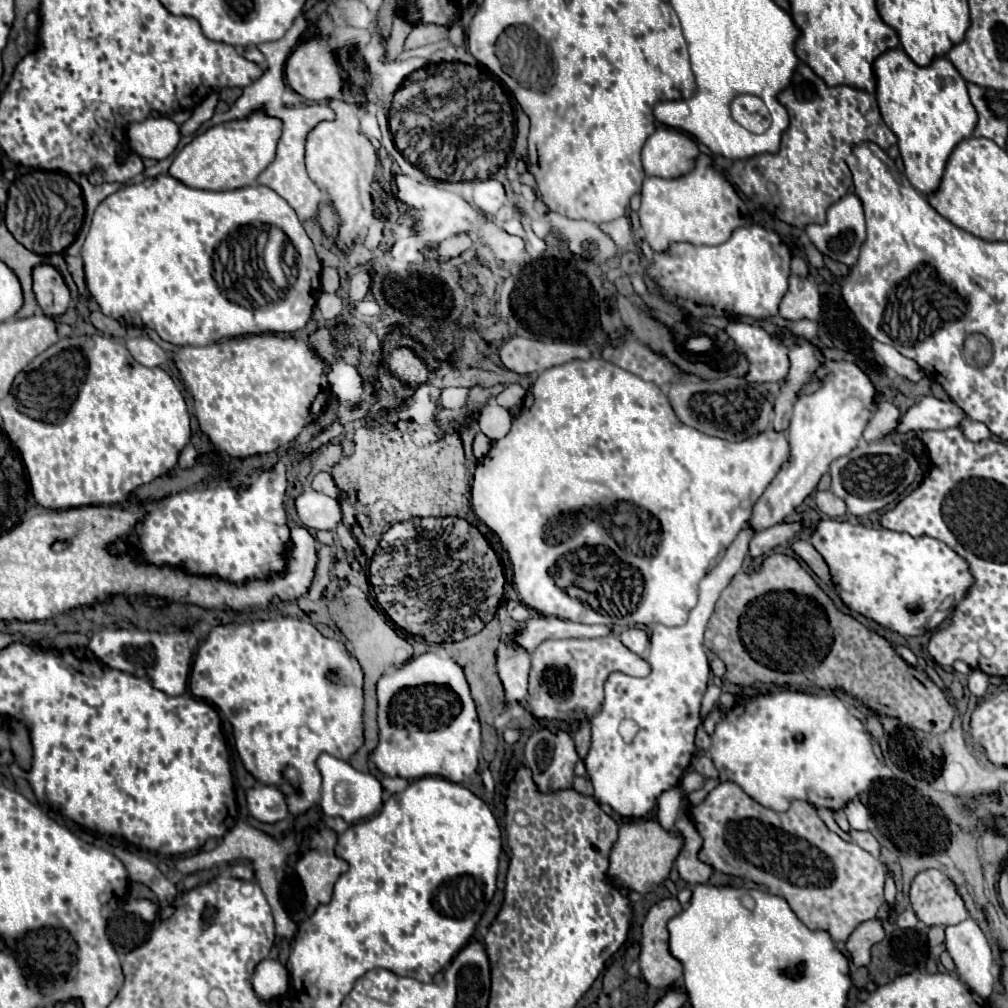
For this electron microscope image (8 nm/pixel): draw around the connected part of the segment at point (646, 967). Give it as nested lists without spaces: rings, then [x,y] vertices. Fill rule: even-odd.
[[[664,898],[654,904],[642,924],[642,952],[640,968],[644,980],[654,988],[668,988],[682,976],[680,960],[672,958],[668,950],[666,922],[680,914],[682,906],[676,898]]]

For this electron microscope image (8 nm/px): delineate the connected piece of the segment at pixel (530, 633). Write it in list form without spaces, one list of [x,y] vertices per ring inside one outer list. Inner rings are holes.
[[[536,616],[526,622],[524,632],[516,634],[516,640],[522,648],[534,650],[540,642],[550,638],[600,638],[610,634],[610,626],[586,626],[556,616]]]

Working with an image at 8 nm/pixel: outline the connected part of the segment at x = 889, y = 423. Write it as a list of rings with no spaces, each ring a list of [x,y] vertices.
[[[880,402],[874,418],[866,426],[864,438],[866,440],[876,440],[876,438],[882,438],[886,432],[892,432],[896,428],[896,418],[898,416],[900,416],[900,408],[898,406],[890,404],[890,402]]]

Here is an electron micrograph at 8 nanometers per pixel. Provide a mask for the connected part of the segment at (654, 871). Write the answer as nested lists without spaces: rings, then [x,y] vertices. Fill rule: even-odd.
[[[636,820],[624,824],[618,832],[618,840],[610,852],[610,868],[608,868],[608,882],[616,888],[626,888],[628,892],[648,894],[656,884],[668,878],[670,868],[682,848],[682,838],[676,832],[666,832],[654,820]]]

